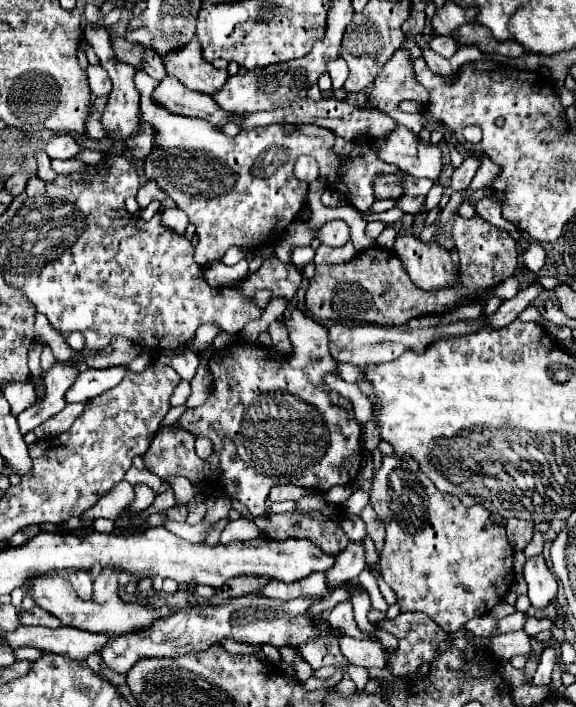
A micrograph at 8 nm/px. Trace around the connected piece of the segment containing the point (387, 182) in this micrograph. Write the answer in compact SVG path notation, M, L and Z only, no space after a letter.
M381 176L375 182L375 196L377 196L377 200L381 200L381 198L395 198L395 196L401 196L401 192L403 192L403 186L399 184L399 180L395 180L395 176Z

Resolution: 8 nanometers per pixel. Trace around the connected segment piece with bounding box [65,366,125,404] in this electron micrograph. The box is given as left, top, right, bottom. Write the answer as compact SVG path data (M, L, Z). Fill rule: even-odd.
M117 366L117 368L109 368L109 370L85 370L79 374L79 378L75 380L75 384L67 390L65 394L65 402L87 402L91 398L95 398L97 394L103 394L107 388L113 388L115 384L119 384L119 380L123 380L125 376L125 368Z

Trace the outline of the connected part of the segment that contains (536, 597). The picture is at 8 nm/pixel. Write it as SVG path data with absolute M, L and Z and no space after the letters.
M537 554L525 562L525 582L529 586L529 600L535 608L547 606L557 596L557 580L547 568L543 554Z

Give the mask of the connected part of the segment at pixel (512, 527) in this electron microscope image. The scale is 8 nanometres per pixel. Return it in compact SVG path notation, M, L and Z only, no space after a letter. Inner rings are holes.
M507 520L507 538L515 550L525 550L533 538L533 522L531 520Z

